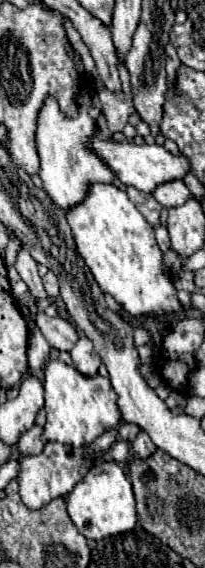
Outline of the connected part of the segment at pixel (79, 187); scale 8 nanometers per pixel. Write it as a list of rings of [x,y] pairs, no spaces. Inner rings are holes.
[[[83,88],[79,96],[79,114],[77,118],[67,118],[59,112],[59,106],[53,98],[47,98],[41,112],[39,112],[39,128],[37,128],[37,150],[41,158],[39,176],[43,180],[45,192],[61,210],[71,210],[73,206],[81,204],[87,198],[91,184],[103,182],[113,184],[113,172],[87,148],[87,140],[93,136],[93,122],[101,114],[101,106],[95,94],[87,94]]]

